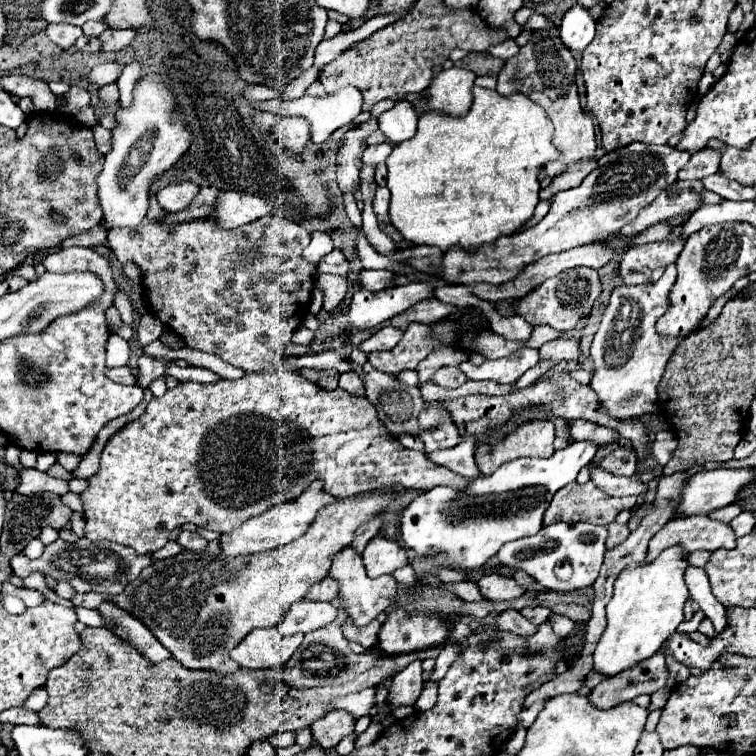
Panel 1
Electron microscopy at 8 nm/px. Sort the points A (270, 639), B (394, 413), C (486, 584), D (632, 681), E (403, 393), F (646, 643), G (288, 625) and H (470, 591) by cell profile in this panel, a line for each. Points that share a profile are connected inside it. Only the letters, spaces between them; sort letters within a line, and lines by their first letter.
A
B E
C
D
F
G
H

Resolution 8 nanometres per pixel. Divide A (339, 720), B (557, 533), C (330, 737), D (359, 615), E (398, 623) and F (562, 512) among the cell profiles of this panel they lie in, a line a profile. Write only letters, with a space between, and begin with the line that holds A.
A C
B
D
E
F

